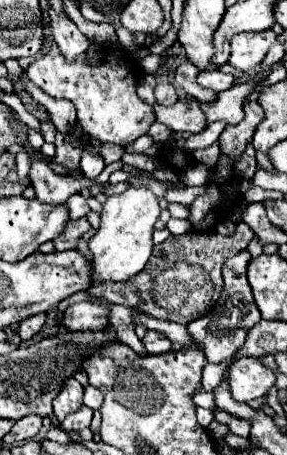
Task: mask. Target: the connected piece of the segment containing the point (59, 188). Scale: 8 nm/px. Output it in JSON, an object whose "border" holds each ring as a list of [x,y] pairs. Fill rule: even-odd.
{"border":[[[27,140],[21,142],[21,146],[27,150],[27,156],[31,160],[29,178],[37,192],[37,200],[45,204],[65,204],[67,198],[75,192],[81,192],[81,188],[89,186],[87,178],[71,178],[71,176],[59,176],[55,174],[49,164],[41,158],[41,152],[35,150]]]}

